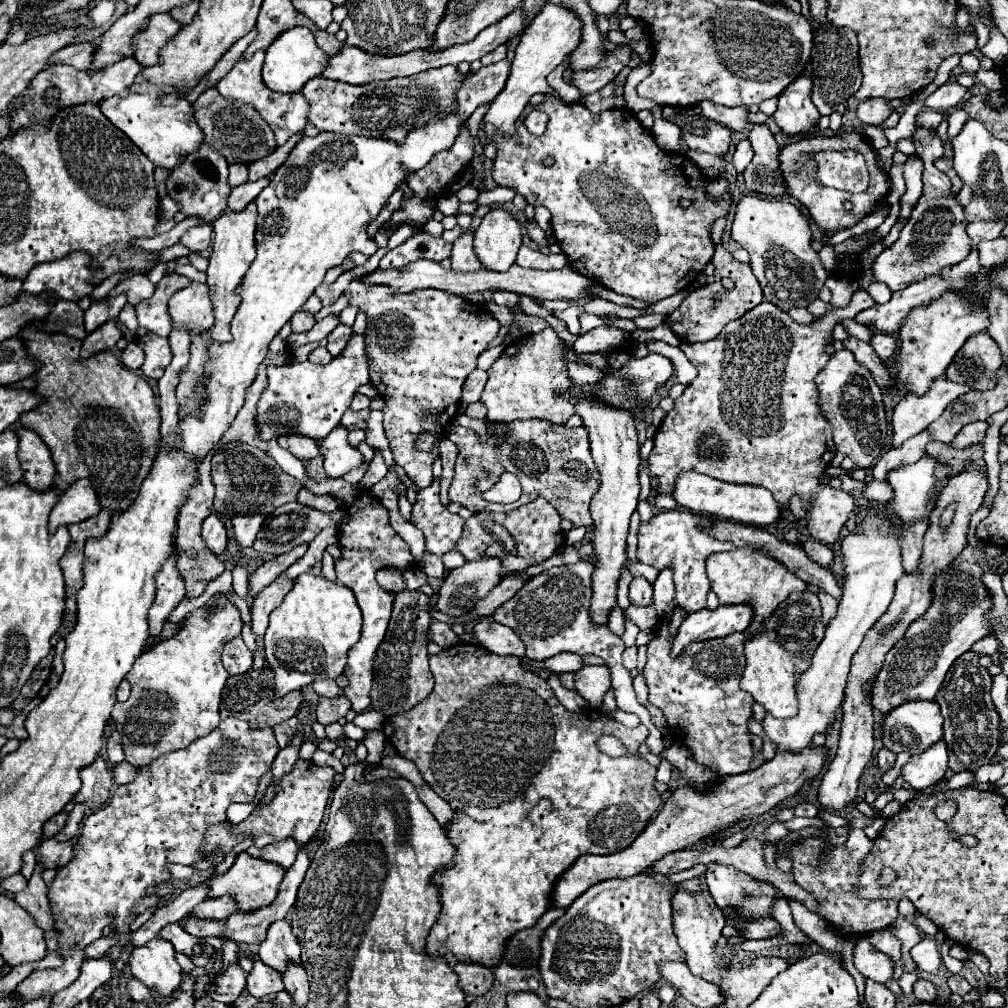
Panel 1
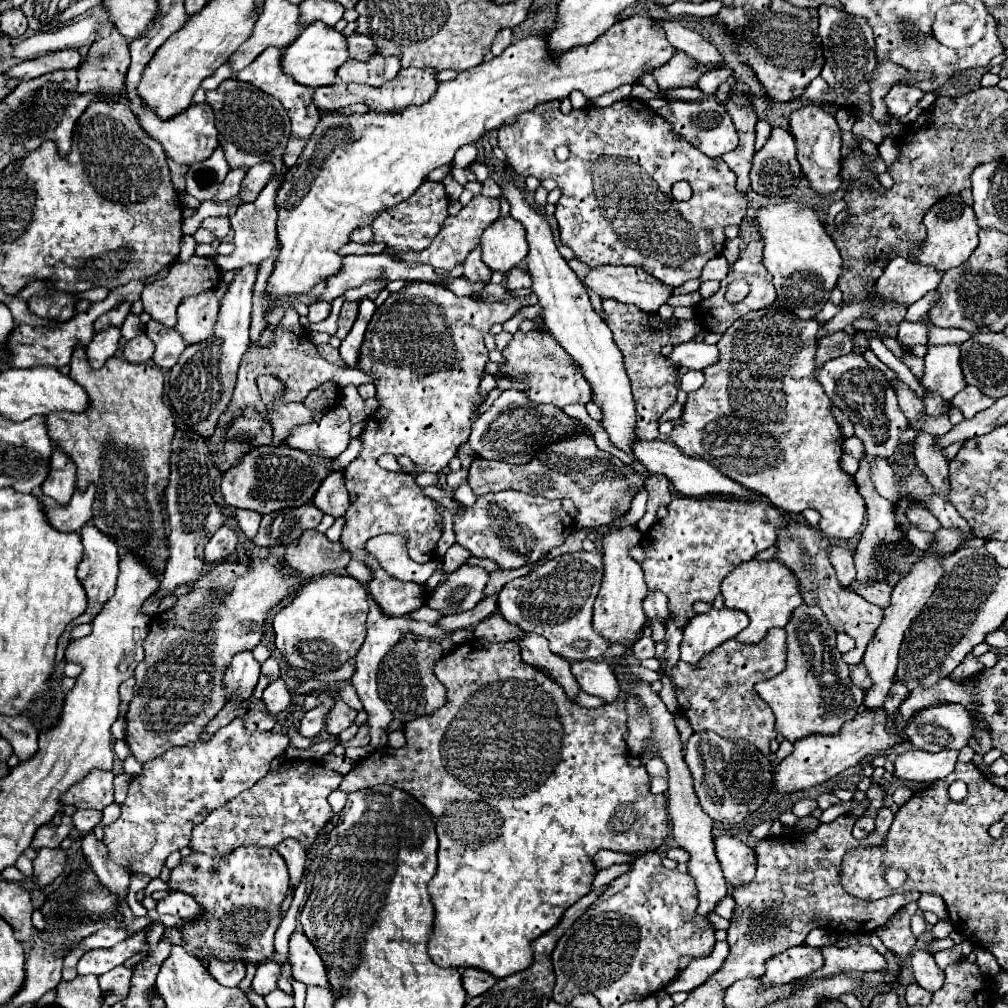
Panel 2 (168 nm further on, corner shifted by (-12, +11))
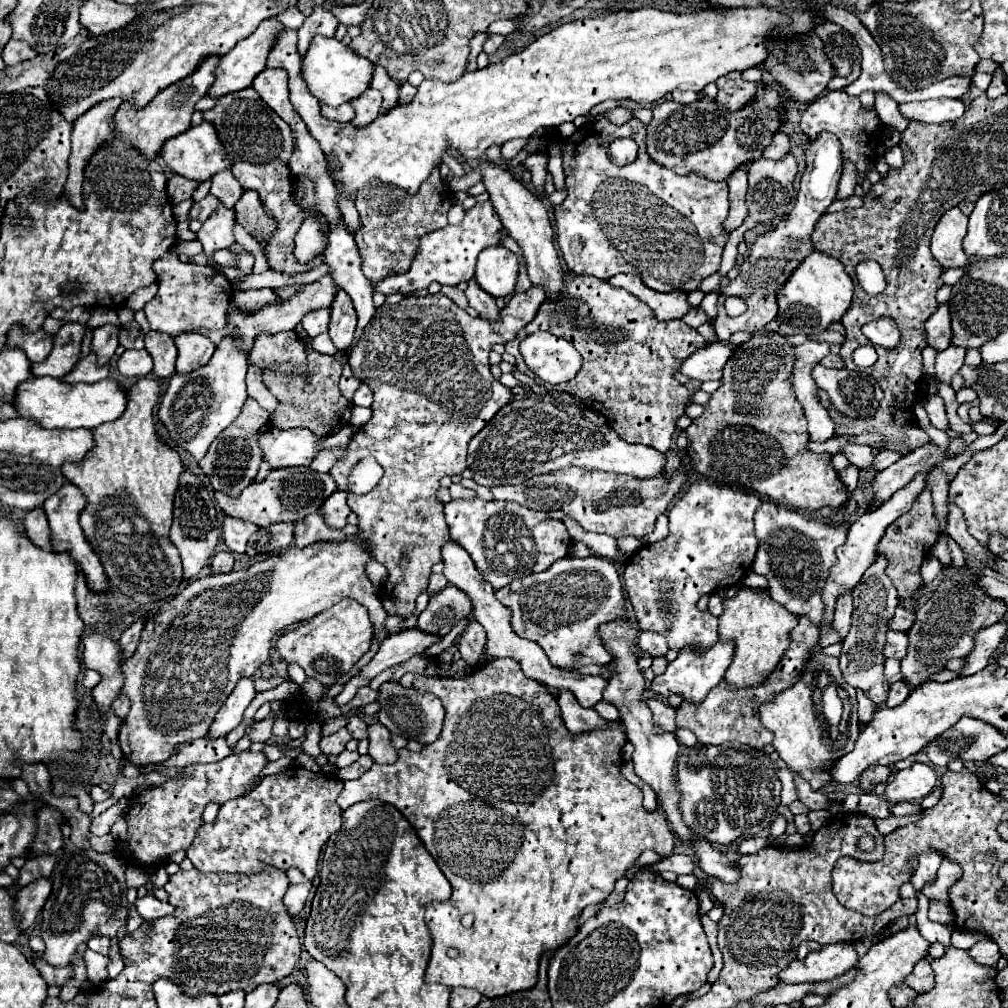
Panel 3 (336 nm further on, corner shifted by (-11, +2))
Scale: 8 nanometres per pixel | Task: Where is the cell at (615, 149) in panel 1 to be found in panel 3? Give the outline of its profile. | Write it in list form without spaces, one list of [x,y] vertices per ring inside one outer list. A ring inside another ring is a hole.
[[[606,117],[598,119],[598,121],[590,121],[586,123],[582,129],[576,129],[576,133],[572,133],[570,137],[562,137],[558,131],[546,131],[544,135],[534,135],[532,139],[528,139],[528,143],[524,145],[524,151],[528,155],[534,155],[534,153],[540,153],[540,155],[546,155],[550,157],[550,151],[554,149],[554,143],[560,147],[560,153],[562,153],[562,161],[564,161],[564,173],[566,173],[566,199],[562,205],[558,205],[554,209],[554,217],[556,217],[556,233],[558,233],[558,245],[562,249],[562,255],[566,259],[566,265],[568,269],[574,273],[574,275],[594,275],[598,279],[610,279],[612,275],[618,275],[618,273],[632,273],[636,277],[640,277],[650,289],[654,291],[664,291],[664,293],[670,293],[670,291],[694,291],[698,289],[700,281],[706,279],[708,275],[716,273],[718,271],[718,265],[720,265],[720,259],[722,259],[722,249],[730,237],[730,231],[724,229],[724,221],[728,217],[728,185],[726,181],[712,181],[708,177],[700,177],[696,173],[688,173],[688,175],[678,175],[674,173],[672,169],[666,169],[662,165],[658,165],[656,161],[652,161],[652,157],[646,153],[646,125],[638,119],[630,119],[626,121],[624,125],[614,125],[610,123]],[[618,137],[632,137],[636,143],[638,143],[638,157],[628,163],[628,165],[614,165],[610,159],[608,159],[608,147],[614,139]]]

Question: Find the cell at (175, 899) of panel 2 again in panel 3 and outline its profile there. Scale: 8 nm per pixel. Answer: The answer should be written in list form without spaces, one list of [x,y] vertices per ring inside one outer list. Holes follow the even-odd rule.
[[[146,895],[146,897],[136,899],[136,911],[140,913],[140,917],[142,917],[144,921],[156,921],[156,919],[160,919],[160,917],[172,915],[172,913],[174,913],[174,907],[172,907],[170,903],[158,901],[158,899],[152,897],[152,895]]]

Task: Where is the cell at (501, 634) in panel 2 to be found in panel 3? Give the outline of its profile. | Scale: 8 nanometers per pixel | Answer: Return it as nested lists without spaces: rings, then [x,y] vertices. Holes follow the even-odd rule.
[[[448,541],[442,549],[442,561],[444,561],[444,577],[460,587],[464,593],[468,593],[468,597],[472,597],[472,605],[474,605],[474,617],[476,621],[486,629],[486,645],[484,645],[484,655],[488,657],[512,657],[520,663],[522,671],[526,677],[532,677],[548,687],[554,689],[568,689],[576,695],[578,703],[582,707],[594,707],[598,701],[602,701],[602,691],[606,685],[604,677],[592,677],[592,675],[582,675],[580,671],[564,671],[564,669],[556,669],[550,665],[546,653],[532,641],[522,639],[514,633],[514,629],[510,627],[510,609],[506,609],[504,605],[500,605],[500,601],[494,597],[494,589],[488,581],[484,581],[484,577],[480,575],[480,571],[476,569],[472,557],[454,541]]]

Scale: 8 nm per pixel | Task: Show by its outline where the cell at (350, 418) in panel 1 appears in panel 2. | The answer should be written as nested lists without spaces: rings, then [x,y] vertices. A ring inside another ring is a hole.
[[[345,386],[343,390],[341,390],[341,394],[343,394],[343,404],[345,404],[345,408],[349,410],[349,414],[351,414],[351,422],[353,424],[357,424],[357,422],[363,422],[365,418],[367,418],[367,414],[365,414],[365,400],[359,396],[359,392],[357,392],[357,388],[353,388],[353,386]]]

